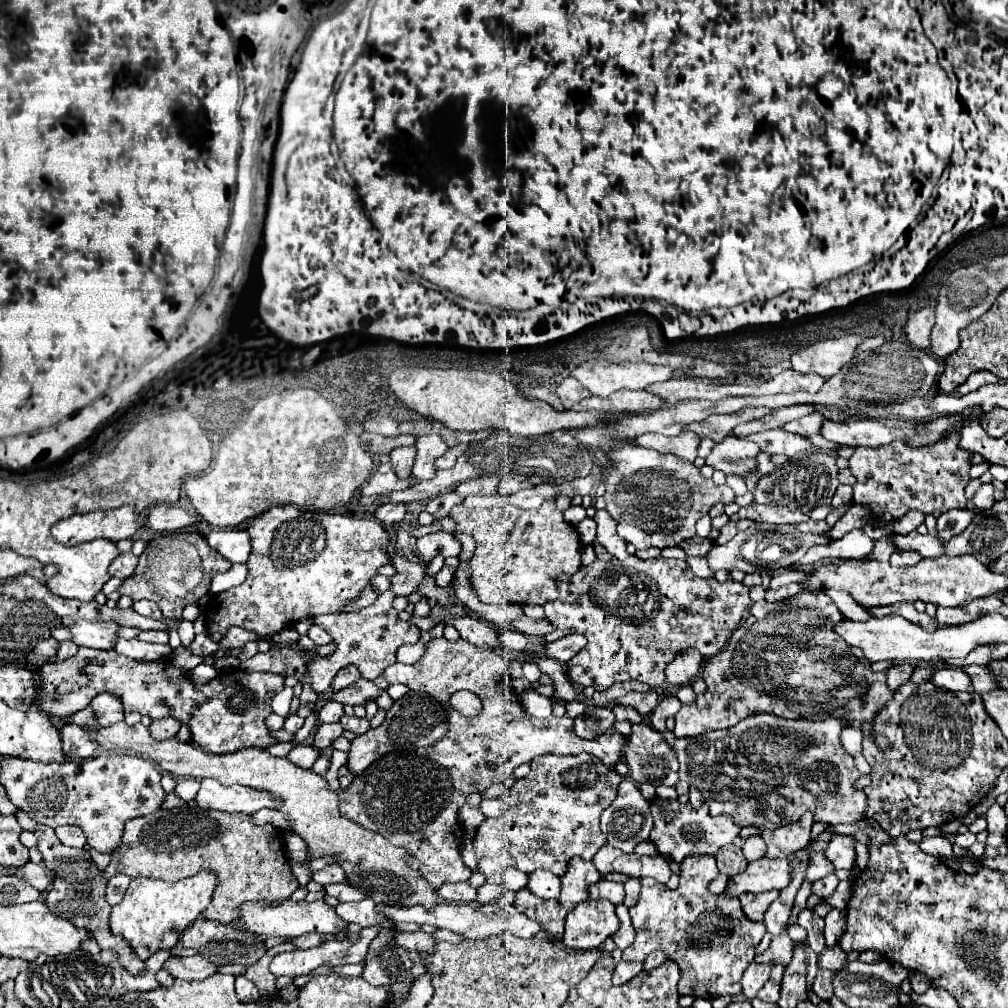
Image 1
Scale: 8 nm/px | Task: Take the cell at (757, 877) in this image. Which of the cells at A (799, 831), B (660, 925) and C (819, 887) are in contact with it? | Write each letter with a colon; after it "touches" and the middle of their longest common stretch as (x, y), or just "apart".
A: touches (777, 858)
B: touches (729, 897)
C: apart

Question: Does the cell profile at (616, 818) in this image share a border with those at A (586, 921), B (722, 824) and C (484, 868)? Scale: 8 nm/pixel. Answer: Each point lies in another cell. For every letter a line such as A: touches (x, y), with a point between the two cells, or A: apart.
A: apart
B: touches (652, 819)
C: touches (606, 808)

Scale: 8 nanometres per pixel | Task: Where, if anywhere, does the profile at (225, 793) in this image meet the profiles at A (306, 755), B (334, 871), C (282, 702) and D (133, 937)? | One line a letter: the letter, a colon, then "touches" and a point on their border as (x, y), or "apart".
A: apart
B: apart
C: apart
D: apart

